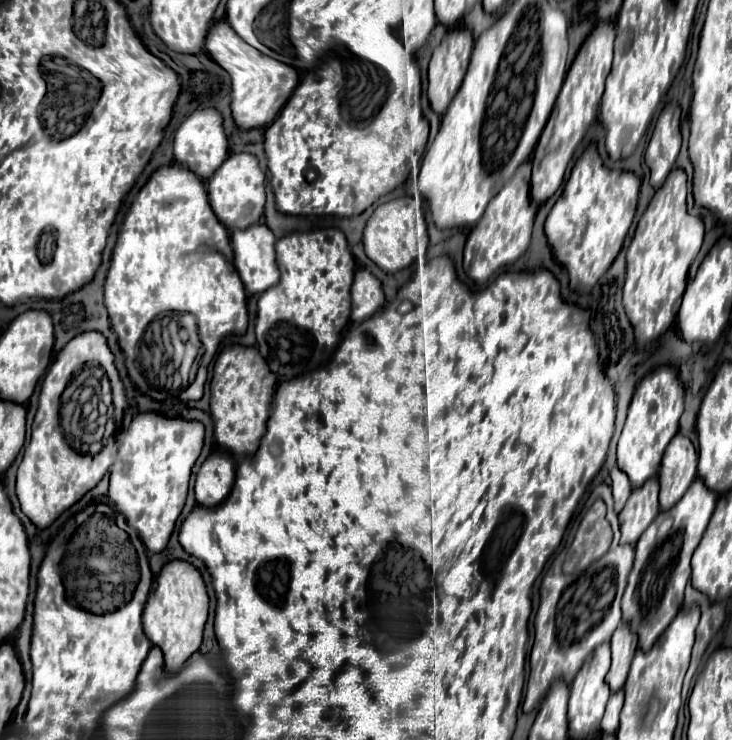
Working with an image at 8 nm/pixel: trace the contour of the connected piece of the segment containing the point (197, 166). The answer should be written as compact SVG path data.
M215 107L195 109L175 131L173 155L179 165L191 169L197 177L207 181L211 173L227 159L227 137L223 131L223 117Z

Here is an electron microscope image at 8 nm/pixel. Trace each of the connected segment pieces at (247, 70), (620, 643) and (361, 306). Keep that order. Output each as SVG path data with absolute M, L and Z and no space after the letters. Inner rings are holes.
M217 21L209 27L209 33L205 37L205 51L211 55L213 61L217 61L229 75L231 75L231 109L233 119L241 129L253 129L253 127L265 127L269 125L289 95L293 93L295 85L299 83L299 73L281 63L275 61L251 45L247 45L231 27L227 21Z
M621 623L611 637L613 663L611 663L611 669L607 673L607 683L609 683L611 691L621 689L625 685L631 657L635 655L635 649L637 649L637 635L631 633L629 623Z
M359 269L351 287L351 319L363 321L363 317L371 317L385 303L383 287L379 279L369 269Z

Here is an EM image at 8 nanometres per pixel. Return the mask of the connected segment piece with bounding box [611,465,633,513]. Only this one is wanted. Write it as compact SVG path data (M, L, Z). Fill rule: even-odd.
M617 465L611 469L611 481L613 481L611 489L613 489L613 499L615 499L615 511L619 513L623 509L623 505L625 505L625 501L627 501L633 487L631 487L627 475Z

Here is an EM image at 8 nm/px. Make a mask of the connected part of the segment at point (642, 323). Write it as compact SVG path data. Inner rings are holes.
M671 169L667 175L667 181L655 191L653 199L649 201L635 235L631 239L631 245L627 249L627 279L623 285L623 307L625 313L635 329L635 341L639 345L645 345L653 339L657 339L661 333L669 329L677 315L677 301L681 301L681 295L687 285L687 271L697 257L701 243L703 243L703 219L697 215L691 215L687 211L687 175L683 169Z

